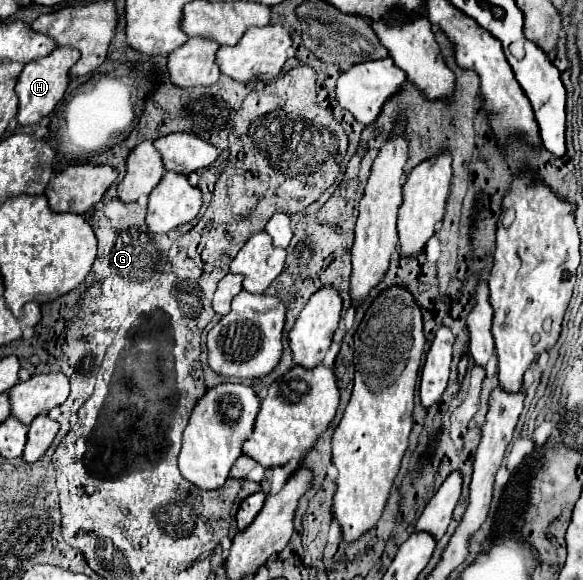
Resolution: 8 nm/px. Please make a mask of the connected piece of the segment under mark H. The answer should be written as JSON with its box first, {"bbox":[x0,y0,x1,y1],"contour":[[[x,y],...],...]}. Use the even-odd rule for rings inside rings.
{"bbox":[16,49,78,127],"contour":[[[54,49],[50,55],[24,65],[24,69],[18,77],[18,83],[16,83],[16,95],[20,99],[16,121],[20,125],[24,125],[24,127],[34,125],[42,117],[52,113],[56,103],[64,97],[64,91],[66,91],[66,85],[68,85],[68,69],[76,61],[78,61],[78,51],[74,51],[74,49]]]}

